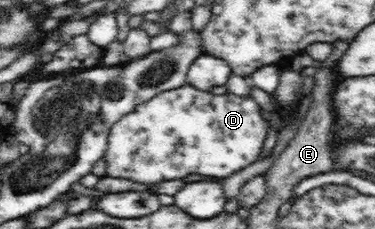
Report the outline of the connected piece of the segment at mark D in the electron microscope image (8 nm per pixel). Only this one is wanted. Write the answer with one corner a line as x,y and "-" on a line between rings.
190,85
162,92
160,95
154,96
151,100
134,107
132,112
122,116
122,118
110,128
108,138
106,138
107,152
102,158
104,163
106,163
105,174
112,178
128,178
128,180
134,180
134,182
142,182
142,184
148,185
156,185
158,182
164,182
164,180
183,179
188,176
188,174
202,174
202,176
217,177
223,180
227,176
234,174
234,172
240,169
246,168
248,165
252,164
252,162
256,161
256,154
258,154
258,150
260,150
260,146
264,144
264,138
266,138
266,122
264,122
264,118
260,118
258,110
260,110
260,106
258,106
250,96
238,97
234,96
232,93
218,96
218,94
201,92
201,90
193,88

